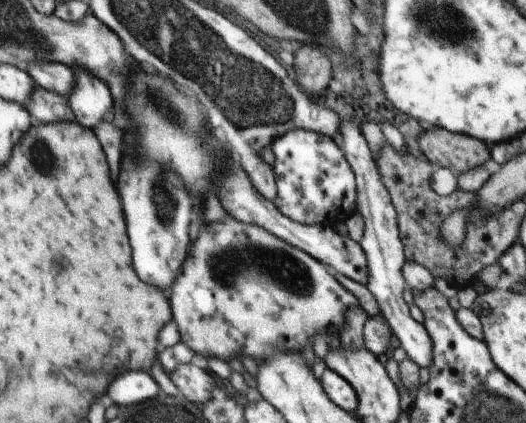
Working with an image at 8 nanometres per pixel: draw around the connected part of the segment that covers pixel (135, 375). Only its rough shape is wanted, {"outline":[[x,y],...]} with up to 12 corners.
{"outline":[[147,372],[116,377],[108,404],[129,407],[160,396]]}

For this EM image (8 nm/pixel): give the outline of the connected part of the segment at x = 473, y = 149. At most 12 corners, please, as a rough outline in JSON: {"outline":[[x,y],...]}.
{"outline":[[436,128],[417,140],[457,176],[492,162],[490,146]]}

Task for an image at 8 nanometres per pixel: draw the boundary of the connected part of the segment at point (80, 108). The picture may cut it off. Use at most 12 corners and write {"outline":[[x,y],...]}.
{"outline":[[74,67],[67,99],[76,122],[92,129],[112,110],[108,85]]}

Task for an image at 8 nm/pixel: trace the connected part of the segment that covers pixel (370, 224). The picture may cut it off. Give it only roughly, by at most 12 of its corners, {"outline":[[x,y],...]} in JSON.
{"outline":[[361,127],[333,138],[355,174],[367,288],[407,357],[433,365],[433,342],[403,297],[397,212]]}

